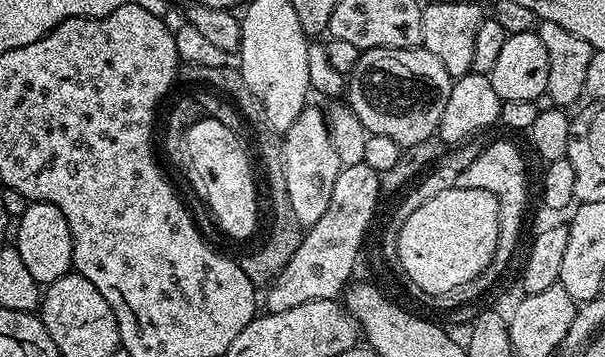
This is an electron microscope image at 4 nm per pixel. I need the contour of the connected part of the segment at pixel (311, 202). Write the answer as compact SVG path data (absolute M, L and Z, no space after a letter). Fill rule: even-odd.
M306 107L283 134L283 171L286 172L287 191L291 199L291 211L303 227L319 223L331 203L331 191L335 191L335 179L339 179L342 163L336 155L335 146L329 134L329 123L324 112Z

